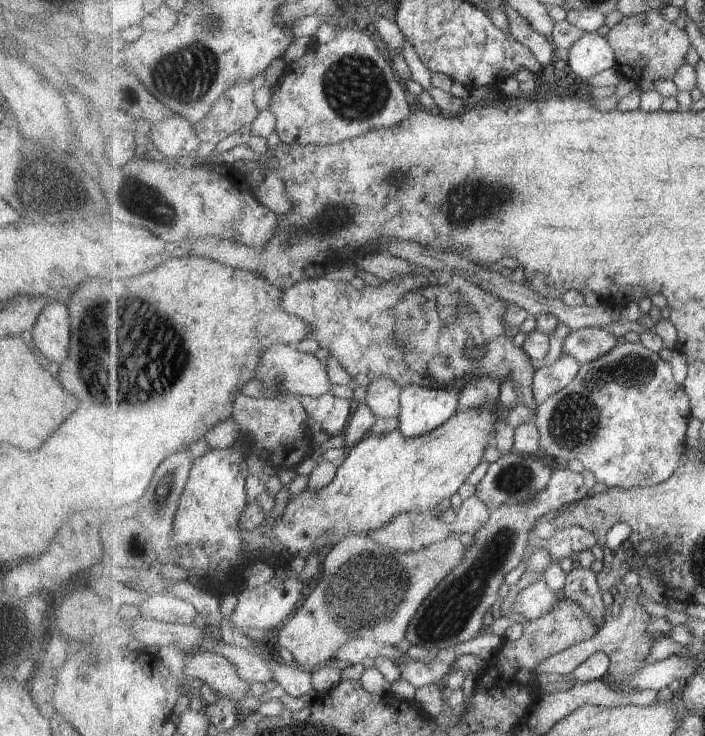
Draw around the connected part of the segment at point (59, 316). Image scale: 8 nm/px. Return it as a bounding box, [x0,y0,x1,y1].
[30,301,69,362]

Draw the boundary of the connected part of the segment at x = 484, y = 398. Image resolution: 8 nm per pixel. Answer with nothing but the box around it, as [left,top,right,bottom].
[459,375,501,410]

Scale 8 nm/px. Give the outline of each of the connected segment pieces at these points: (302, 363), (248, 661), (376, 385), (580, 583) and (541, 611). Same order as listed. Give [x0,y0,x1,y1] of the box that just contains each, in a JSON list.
[[256,343,331,398],[216,640,274,684],[365,377,404,417],[564,566,609,628],[512,580,558,620]]

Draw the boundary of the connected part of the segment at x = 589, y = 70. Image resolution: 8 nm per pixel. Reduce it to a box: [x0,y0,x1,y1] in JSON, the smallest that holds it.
[567,33,617,80]

